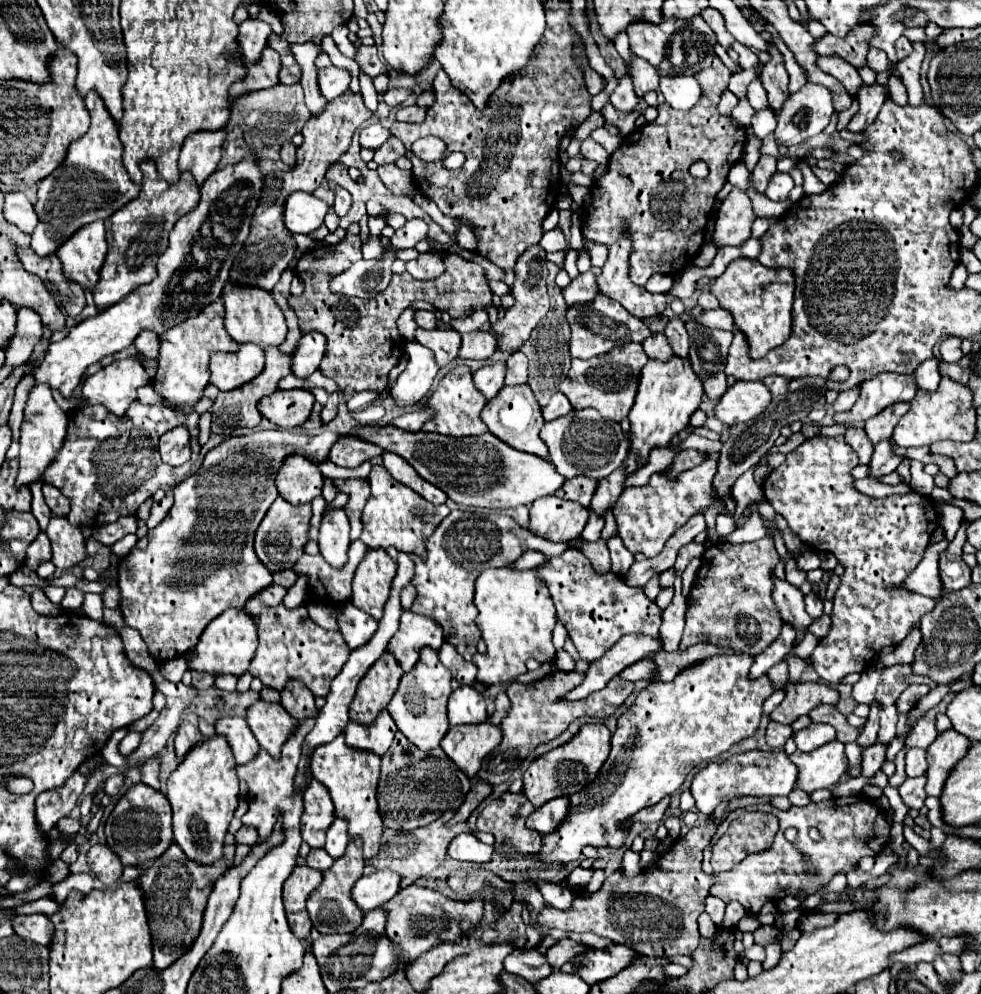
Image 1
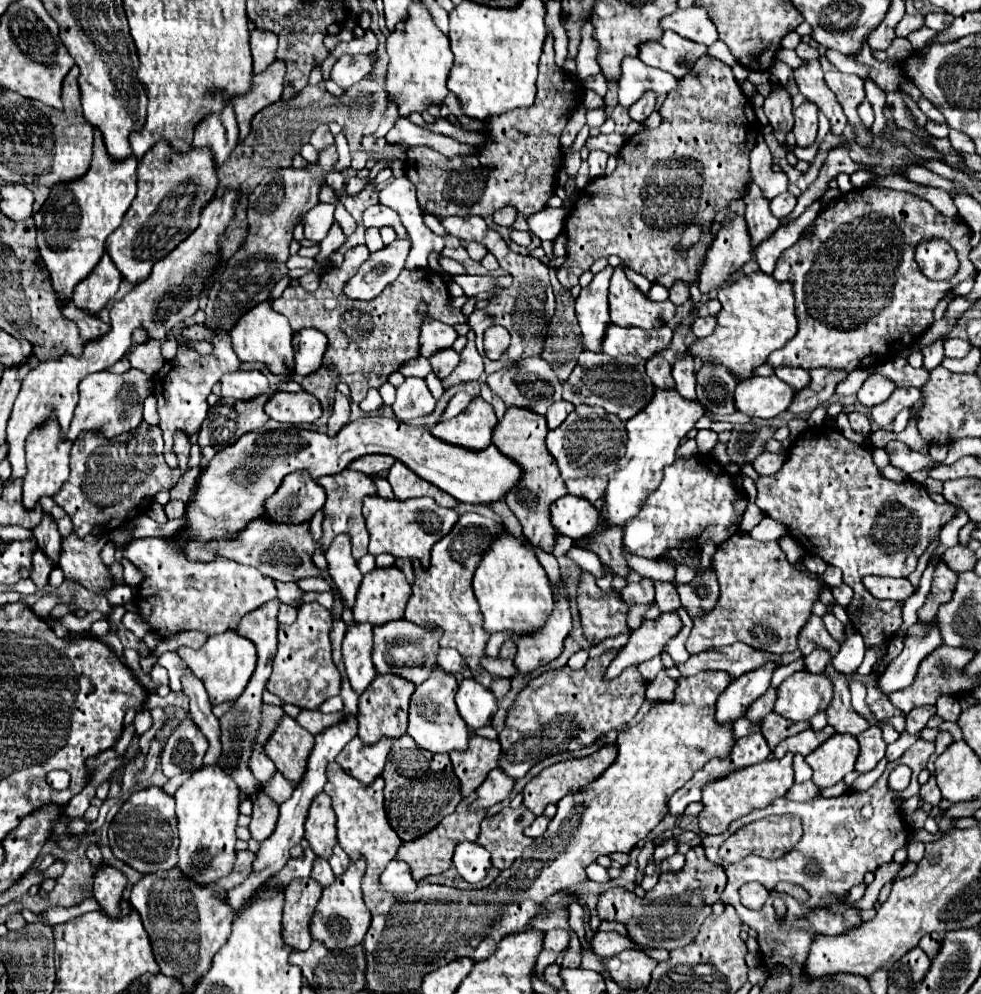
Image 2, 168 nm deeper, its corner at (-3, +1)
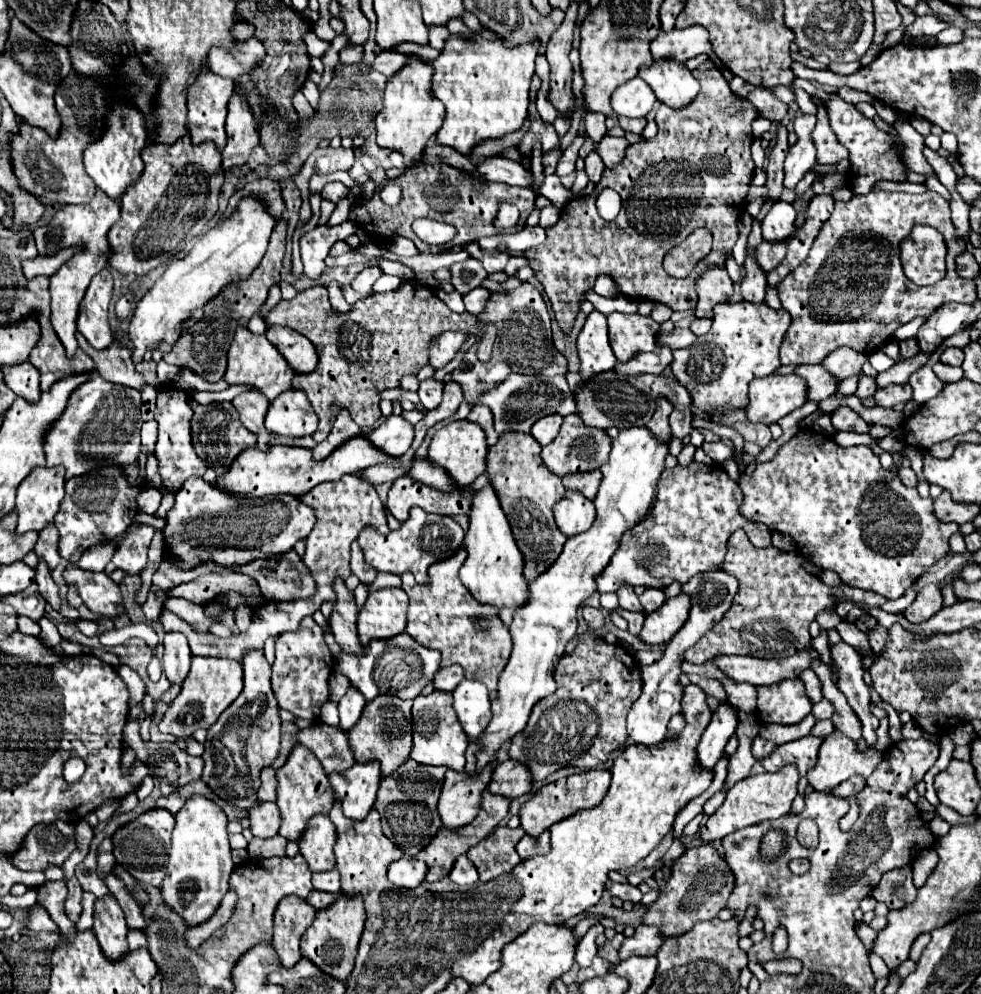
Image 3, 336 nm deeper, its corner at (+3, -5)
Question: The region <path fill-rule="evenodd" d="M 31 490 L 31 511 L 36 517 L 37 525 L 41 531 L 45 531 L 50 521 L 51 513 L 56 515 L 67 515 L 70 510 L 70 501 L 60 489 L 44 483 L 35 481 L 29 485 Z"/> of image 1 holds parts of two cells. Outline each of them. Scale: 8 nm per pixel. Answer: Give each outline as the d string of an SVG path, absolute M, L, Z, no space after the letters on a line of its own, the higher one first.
M35 481L34 484L29 485L29 490L31 490L31 511L36 517L37 525L39 525L41 531L45 531L48 523L50 521L51 511L46 504L42 493L42 486L44 481Z
M45 483L42 486L42 493L51 513L56 515L69 514L70 501L65 497L65 494L61 493L60 489Z

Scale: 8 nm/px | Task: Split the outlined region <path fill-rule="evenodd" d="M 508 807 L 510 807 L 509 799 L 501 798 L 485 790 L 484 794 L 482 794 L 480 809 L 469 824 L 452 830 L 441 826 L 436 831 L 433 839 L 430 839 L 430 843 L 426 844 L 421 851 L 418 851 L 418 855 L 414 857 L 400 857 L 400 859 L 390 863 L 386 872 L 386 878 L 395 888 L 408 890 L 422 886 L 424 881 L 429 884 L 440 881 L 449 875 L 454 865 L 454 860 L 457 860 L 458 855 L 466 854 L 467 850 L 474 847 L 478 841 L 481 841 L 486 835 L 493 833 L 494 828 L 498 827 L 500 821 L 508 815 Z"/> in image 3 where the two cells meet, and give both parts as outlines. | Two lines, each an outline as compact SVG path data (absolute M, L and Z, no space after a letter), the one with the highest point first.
M485 790L484 794L482 794L480 809L469 824L452 830L441 826L436 831L433 839L430 839L430 843L426 844L425 848L422 848L421 851L418 851L418 855L414 856L415 859L425 862L426 877L424 881L432 884L448 876L458 855L466 854L467 850L474 847L478 841L481 841L486 835L493 833L494 828L498 827L500 821L508 815L508 807L510 807L509 799L501 798Z
M411 856L400 857L400 859L390 863L386 872L386 878L395 888L408 890L422 886L425 877L425 862Z

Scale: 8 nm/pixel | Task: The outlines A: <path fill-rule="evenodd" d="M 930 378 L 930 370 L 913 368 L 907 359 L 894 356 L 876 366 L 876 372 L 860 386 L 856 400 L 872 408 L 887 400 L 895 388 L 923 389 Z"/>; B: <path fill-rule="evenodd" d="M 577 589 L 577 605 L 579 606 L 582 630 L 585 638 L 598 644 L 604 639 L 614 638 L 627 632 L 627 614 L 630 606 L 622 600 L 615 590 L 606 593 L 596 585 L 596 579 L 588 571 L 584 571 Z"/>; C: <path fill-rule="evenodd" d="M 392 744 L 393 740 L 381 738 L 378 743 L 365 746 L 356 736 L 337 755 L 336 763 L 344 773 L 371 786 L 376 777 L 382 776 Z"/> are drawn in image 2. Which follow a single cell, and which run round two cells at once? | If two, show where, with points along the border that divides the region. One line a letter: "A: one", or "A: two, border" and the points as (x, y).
A: two, border (876, 372), (885, 375), (896, 387)
B: one
C: one

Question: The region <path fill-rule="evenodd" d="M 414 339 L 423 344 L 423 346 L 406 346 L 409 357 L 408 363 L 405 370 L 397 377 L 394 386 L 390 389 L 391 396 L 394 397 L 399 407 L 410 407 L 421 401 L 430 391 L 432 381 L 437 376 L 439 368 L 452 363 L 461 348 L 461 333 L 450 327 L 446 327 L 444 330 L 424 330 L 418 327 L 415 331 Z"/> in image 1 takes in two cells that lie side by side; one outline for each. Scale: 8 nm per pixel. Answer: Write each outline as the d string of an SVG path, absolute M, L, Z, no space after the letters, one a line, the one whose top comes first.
M418 327L414 339L433 352L438 367L452 363L461 348L461 333L450 327L444 330L424 330Z
M406 346L408 363L390 389L397 406L417 404L430 391L432 381L439 372L436 357L426 346Z

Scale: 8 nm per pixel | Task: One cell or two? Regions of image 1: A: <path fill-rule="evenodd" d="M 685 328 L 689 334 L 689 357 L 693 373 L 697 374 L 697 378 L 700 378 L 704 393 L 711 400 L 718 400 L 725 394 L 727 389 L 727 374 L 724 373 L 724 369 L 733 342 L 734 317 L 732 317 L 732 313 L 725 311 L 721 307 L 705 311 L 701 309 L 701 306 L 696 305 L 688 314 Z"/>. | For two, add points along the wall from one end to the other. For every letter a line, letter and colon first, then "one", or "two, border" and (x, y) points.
A: two, border (704, 310), (696, 318), (699, 322), (709, 328), (732, 331)

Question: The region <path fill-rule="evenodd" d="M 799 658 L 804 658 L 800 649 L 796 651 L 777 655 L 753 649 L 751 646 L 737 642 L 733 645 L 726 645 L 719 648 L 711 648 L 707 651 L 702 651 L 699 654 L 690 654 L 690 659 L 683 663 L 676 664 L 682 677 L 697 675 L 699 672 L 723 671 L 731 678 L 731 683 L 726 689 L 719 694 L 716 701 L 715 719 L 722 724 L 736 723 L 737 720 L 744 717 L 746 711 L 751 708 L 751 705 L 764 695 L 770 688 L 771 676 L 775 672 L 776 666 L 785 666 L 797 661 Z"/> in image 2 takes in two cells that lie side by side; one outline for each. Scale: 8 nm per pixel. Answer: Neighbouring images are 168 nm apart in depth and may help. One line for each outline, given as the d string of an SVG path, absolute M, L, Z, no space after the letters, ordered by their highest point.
M737 642L719 648L711 648L699 654L690 654L690 659L676 664L682 677L697 675L699 672L723 671L731 680L739 679L743 674L760 669L763 665L785 666L804 658L800 649L777 655L753 649Z
M774 664L763 665L760 669L732 680L717 698L715 713L717 722L734 724L744 717L751 705L769 690L771 676L775 669Z

